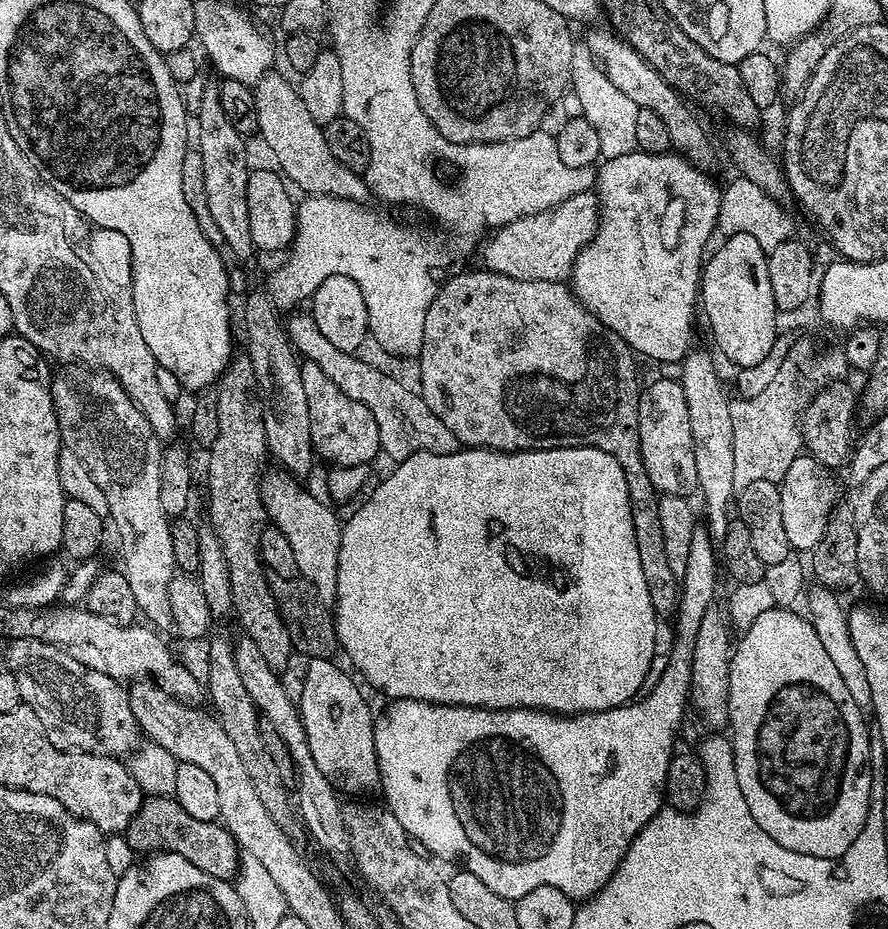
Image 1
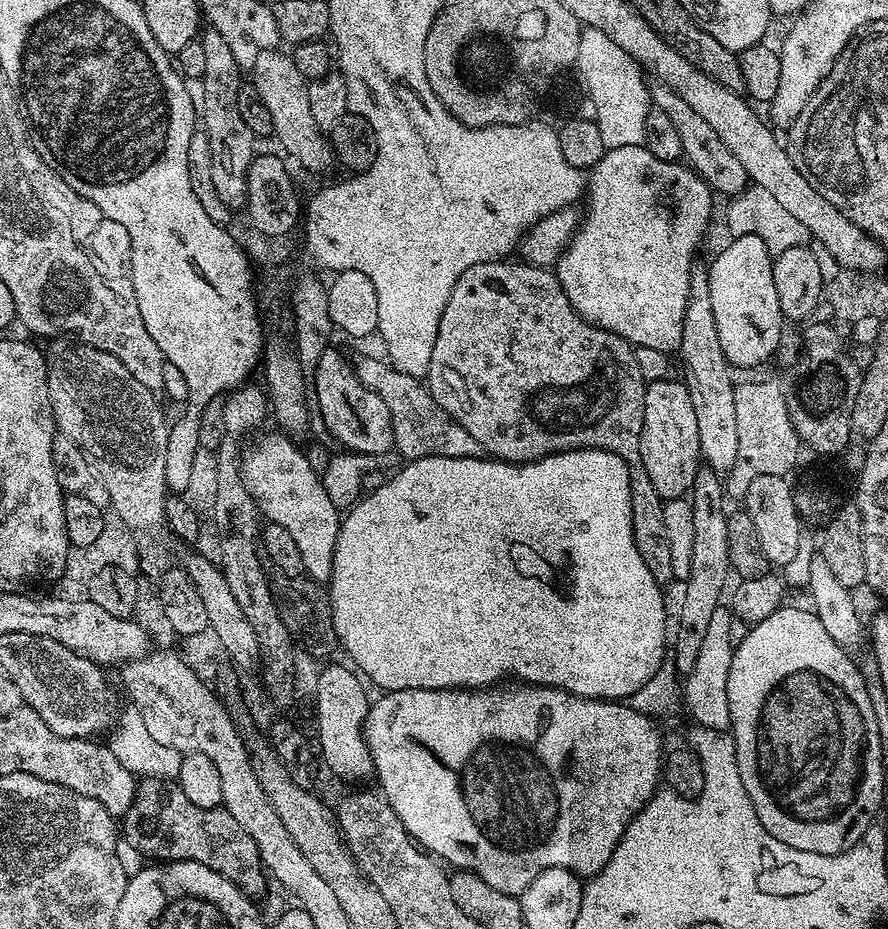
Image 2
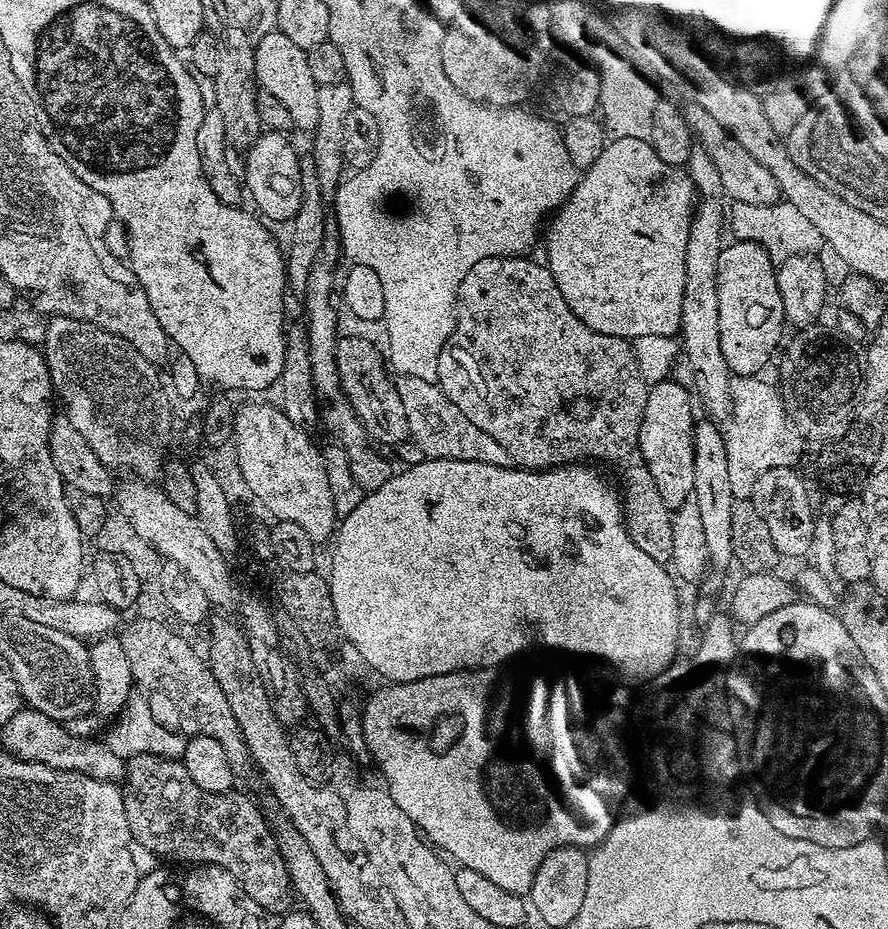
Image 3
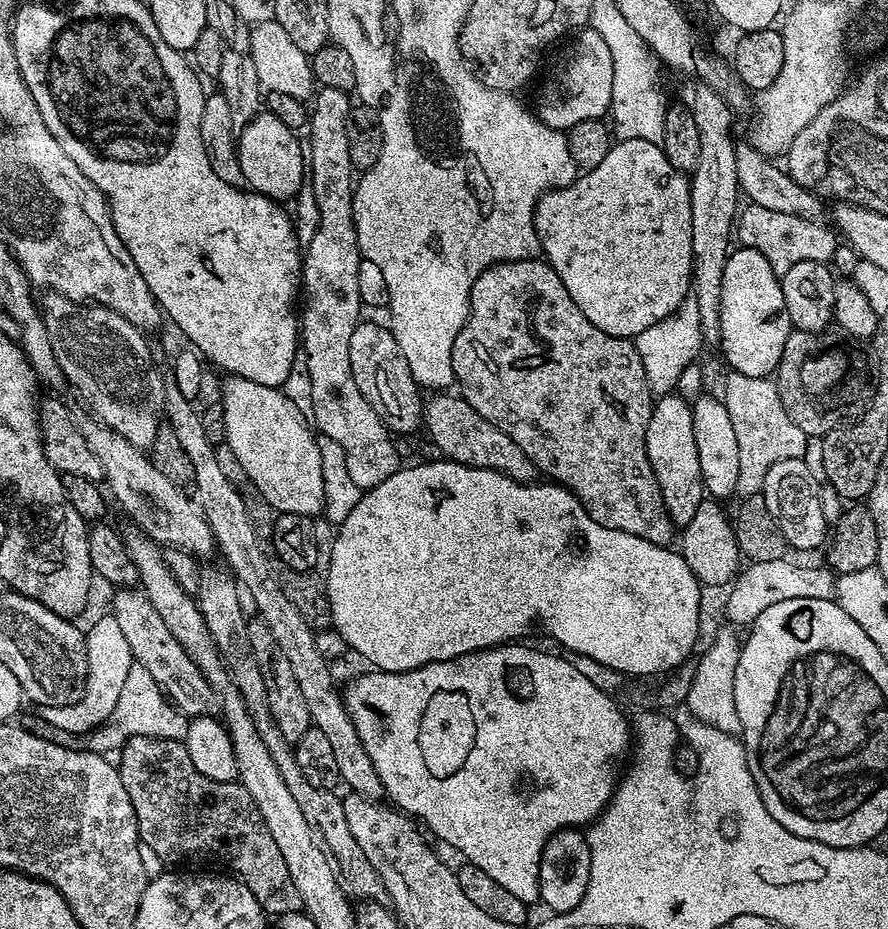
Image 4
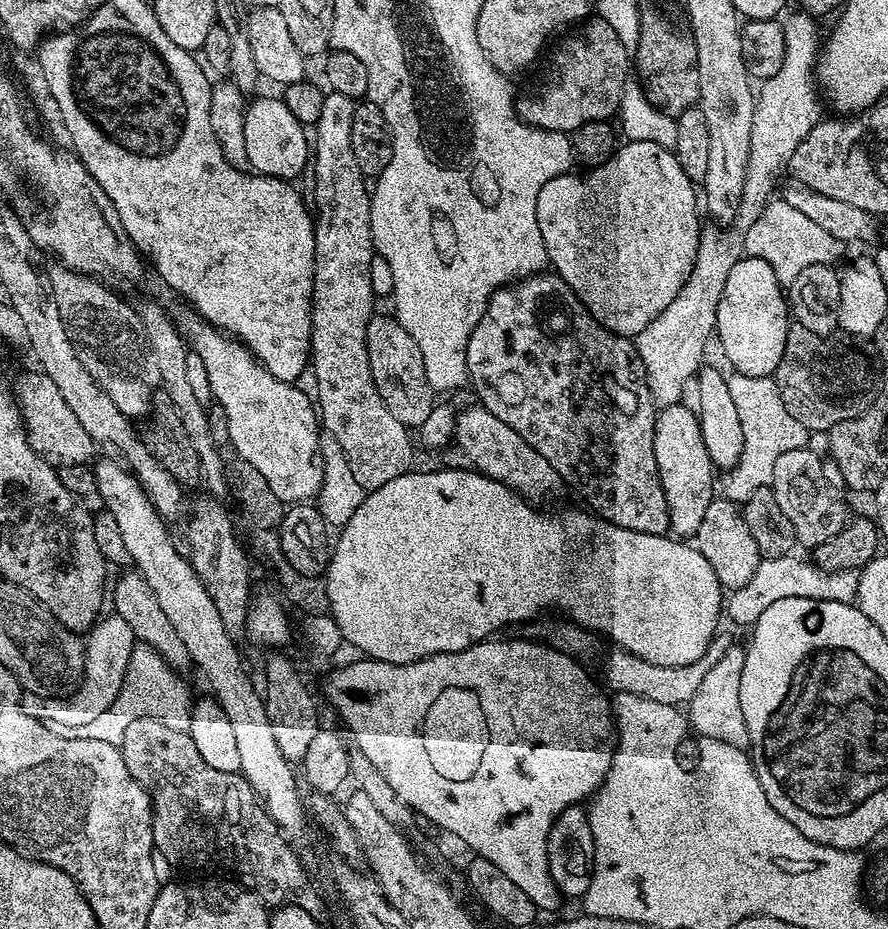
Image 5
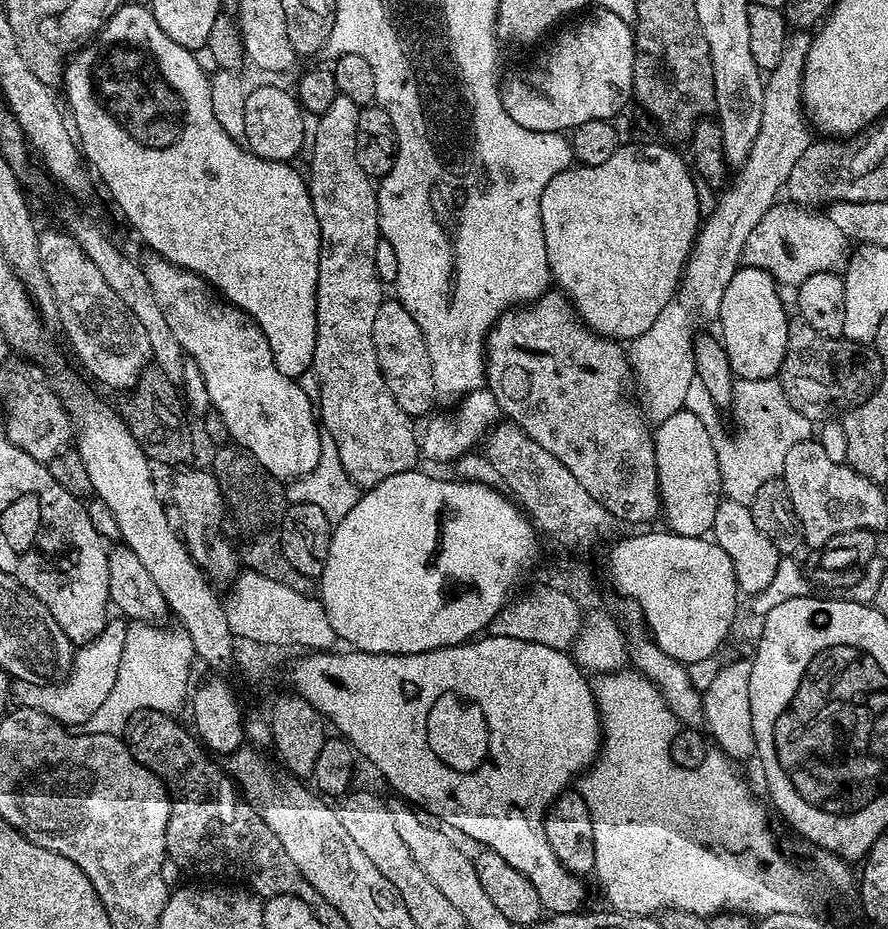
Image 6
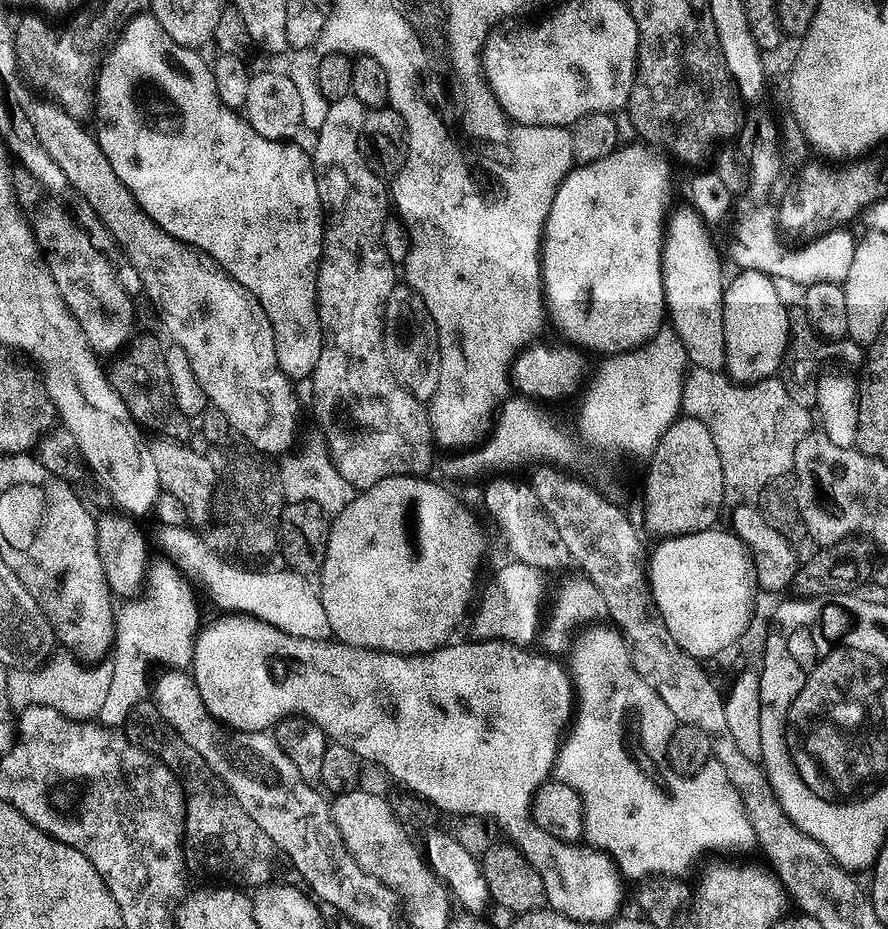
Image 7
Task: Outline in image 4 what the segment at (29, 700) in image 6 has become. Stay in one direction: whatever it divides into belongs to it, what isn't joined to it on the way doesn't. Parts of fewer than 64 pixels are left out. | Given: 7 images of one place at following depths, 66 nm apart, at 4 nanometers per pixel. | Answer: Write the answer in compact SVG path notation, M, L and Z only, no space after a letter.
M104 614L101 620L93 622L92 629L87 629L84 645L88 659L88 673L86 674L86 690L82 698L76 704L61 708L46 708L42 712L43 723L73 734L87 734L92 729L105 724L110 714L114 714L114 706L118 706L118 698L122 694L126 674L130 674L134 663L130 642L126 642L126 634L122 634L118 622L110 614Z

